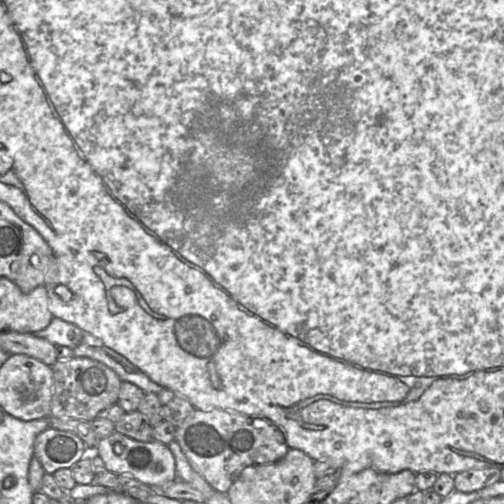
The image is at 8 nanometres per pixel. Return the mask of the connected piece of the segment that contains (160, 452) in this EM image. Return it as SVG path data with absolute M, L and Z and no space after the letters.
M114 431L108 437L99 440L96 450L108 471L132 475L152 488L165 486L177 479L174 456L169 447L161 442L142 442Z

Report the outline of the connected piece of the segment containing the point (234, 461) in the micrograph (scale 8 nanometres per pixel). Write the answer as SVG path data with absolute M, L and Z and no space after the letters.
M195 409L176 428L175 440L191 467L221 493L227 493L246 467L274 463L290 449L283 430L271 420L223 409Z

